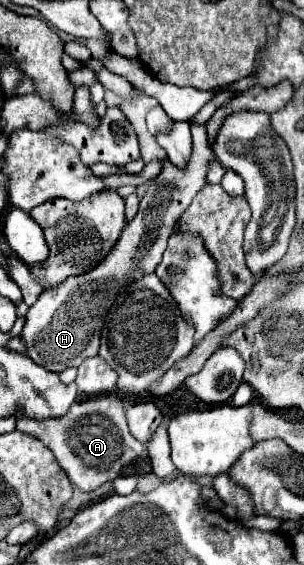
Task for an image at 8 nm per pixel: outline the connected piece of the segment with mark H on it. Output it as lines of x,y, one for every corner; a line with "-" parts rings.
192,125
190,131
194,143
192,159
186,171
180,171
170,161
166,161
162,173
150,183
146,195
142,197
136,217
126,223
118,243
98,263
98,267
78,277
68,277
60,285
46,289
28,309
22,337
28,345
30,359
38,361
38,365
42,365
44,369
60,373
68,367
78,367
88,357
98,355
102,325
118,293
126,291
130,283
136,283
144,275
156,271
158,261
166,251
168,237
176,229
178,217
190,207
194,195
206,185
206,167
214,159
214,153
206,143
206,129
202,125

